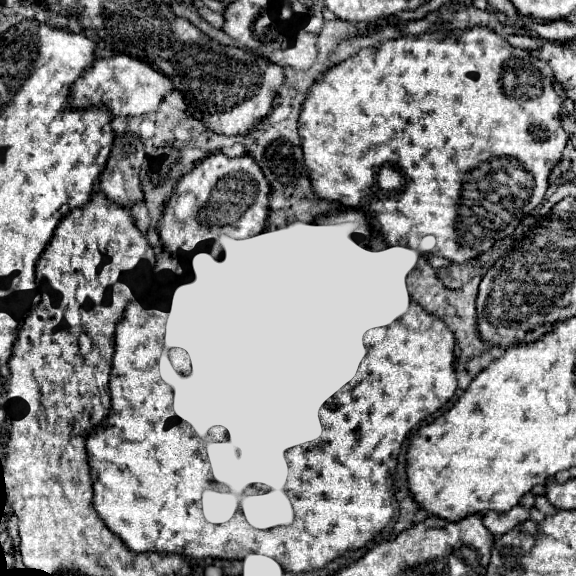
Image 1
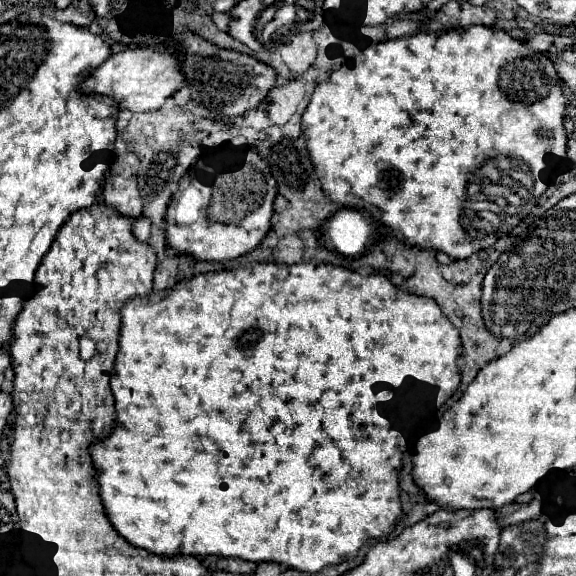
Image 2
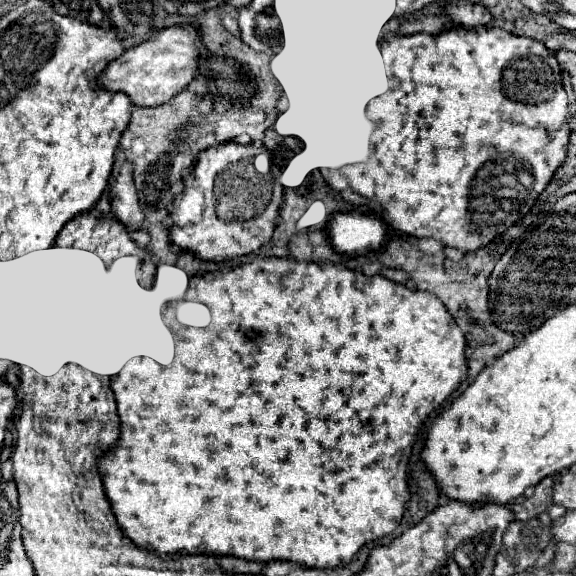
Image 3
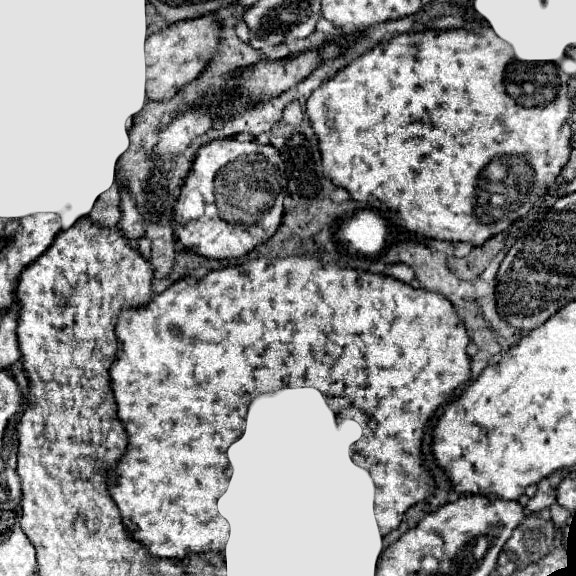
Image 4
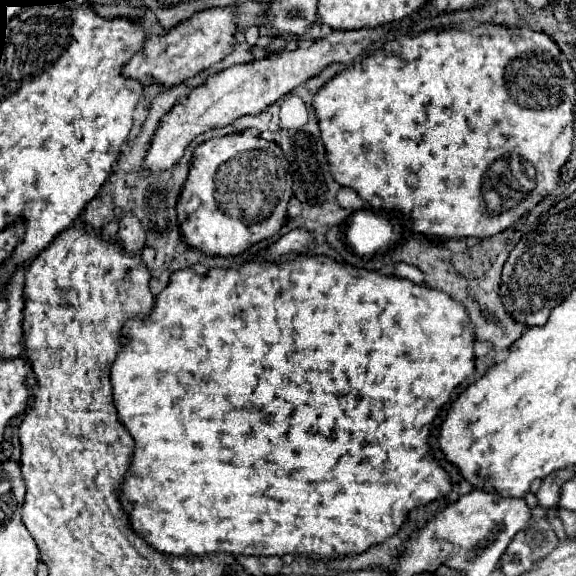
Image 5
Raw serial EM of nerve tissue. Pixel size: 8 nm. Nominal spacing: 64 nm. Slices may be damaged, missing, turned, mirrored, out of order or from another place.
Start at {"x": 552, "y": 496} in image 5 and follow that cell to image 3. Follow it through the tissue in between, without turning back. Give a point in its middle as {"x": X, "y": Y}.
{"x": 539, "y": 502}

